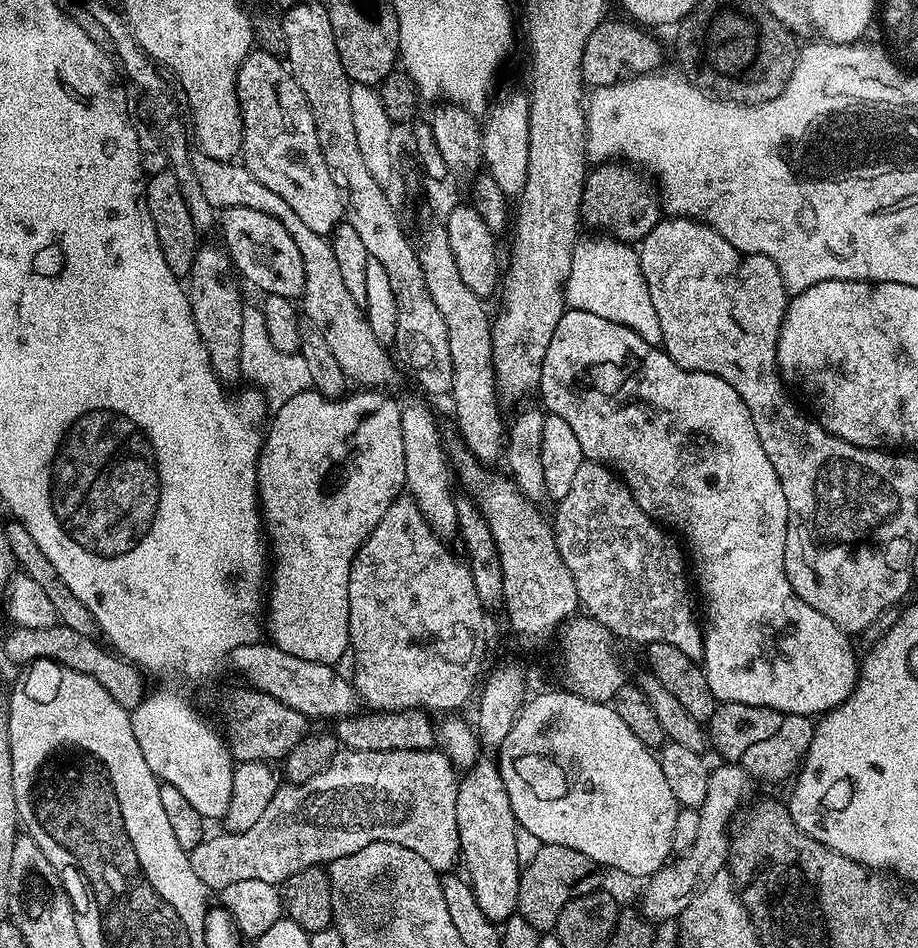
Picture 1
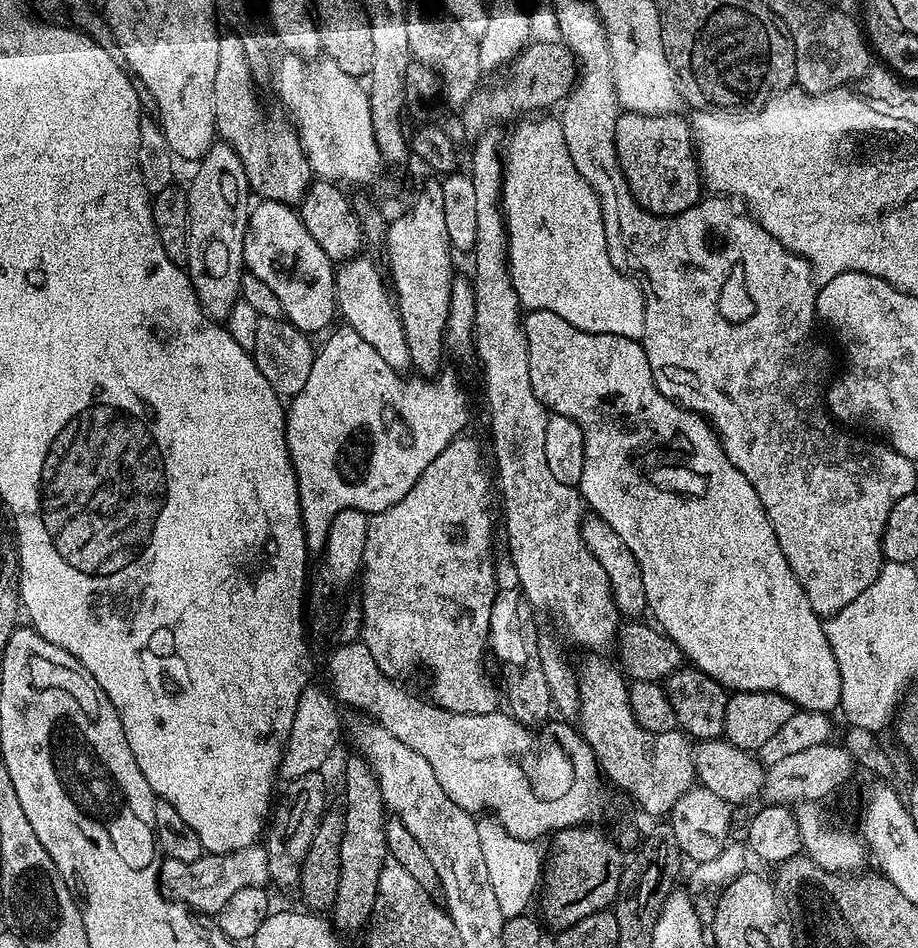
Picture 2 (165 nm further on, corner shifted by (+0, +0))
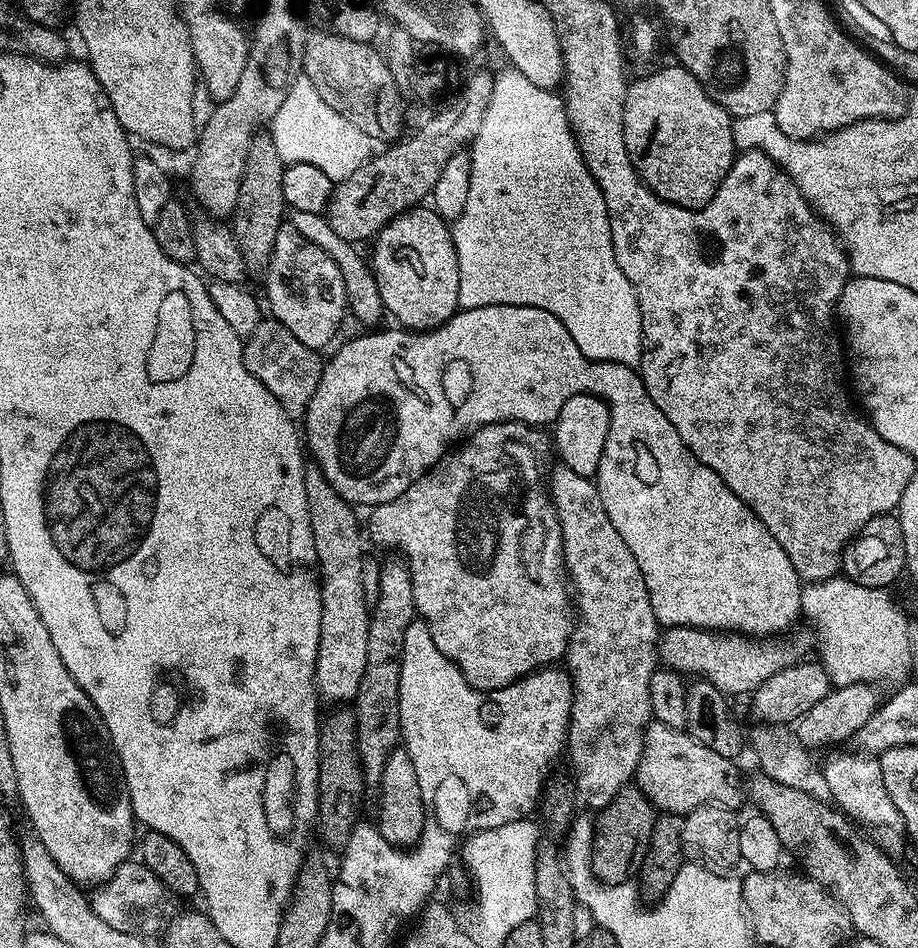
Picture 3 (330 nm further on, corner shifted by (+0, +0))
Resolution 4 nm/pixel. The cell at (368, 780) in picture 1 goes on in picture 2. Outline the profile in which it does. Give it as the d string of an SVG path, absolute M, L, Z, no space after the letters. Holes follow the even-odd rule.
M259 843L233 852L199 856L194 862L160 860L160 886L171 899L201 914L219 914L238 890L264 888L268 879L268 852Z

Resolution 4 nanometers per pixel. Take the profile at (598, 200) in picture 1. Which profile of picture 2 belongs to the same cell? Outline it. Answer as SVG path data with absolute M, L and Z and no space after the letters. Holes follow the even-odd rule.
M621 111L618 122L614 126L616 135L616 157L620 169L624 172L626 182L634 194L634 198L648 212L659 216L676 216L680 212L690 210L702 199L702 173L700 161L694 143L694 129L687 119L683 120L676 112L639 112Z

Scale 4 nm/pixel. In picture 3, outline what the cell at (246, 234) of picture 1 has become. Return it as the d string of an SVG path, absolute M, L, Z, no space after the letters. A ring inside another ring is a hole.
M285 226L278 230L278 238L274 238L267 276L268 304L272 307L274 319L286 326L304 346L324 350L346 317L348 302L342 272L335 265L334 258L304 238L298 230Z

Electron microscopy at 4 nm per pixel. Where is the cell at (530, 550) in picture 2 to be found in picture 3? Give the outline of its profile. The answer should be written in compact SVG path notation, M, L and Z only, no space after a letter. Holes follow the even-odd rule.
M553 464L552 473L546 476L546 487L558 514L564 568L578 613L566 653L566 671L572 677L572 720L568 723L566 756L572 759L571 775L579 803L599 810L633 783L644 749L644 731L653 723L650 678L658 667L658 621L654 606L650 606L642 570L638 570L634 554L630 554L626 542L622 542L618 530L610 523L595 483L582 474L574 474L574 470L564 464Z

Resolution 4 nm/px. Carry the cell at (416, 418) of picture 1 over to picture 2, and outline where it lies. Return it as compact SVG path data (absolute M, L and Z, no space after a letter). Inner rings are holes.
M355 256L348 261L343 261L335 271L337 311L341 319L345 319L343 321L347 327L354 329L370 346L373 346L379 358L385 359L391 369L399 372L407 371L412 362L397 306L385 279L382 280L373 262L362 257Z

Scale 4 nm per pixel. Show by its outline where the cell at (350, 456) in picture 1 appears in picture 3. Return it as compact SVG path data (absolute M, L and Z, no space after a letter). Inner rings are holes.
M491 304L490 306L482 306L481 308L465 308L457 311L455 316L449 318L445 324L438 325L434 329L427 332L408 331L407 328L401 326L393 326L389 332L372 332L376 330L368 330L365 336L356 336L353 340L348 340L332 357L327 357L326 363L321 370L321 380L318 382L317 389L314 390L313 397L310 398L308 407L302 417L302 436L306 441L307 451L314 459L315 467L322 470L322 474L326 478L326 482L338 490L338 494L349 504L353 506L361 506L360 504L368 504L367 506L375 506L382 502L390 502L394 498L398 498L398 494L402 494L402 490L406 490L417 480L419 476L423 476L429 468L433 468L437 462L444 456L461 439L467 438L473 432L477 432L480 428L486 427L488 424L501 424L507 420L515 420L518 424L526 424L529 426L544 426L540 424L551 425L558 418L558 414L562 410L562 406L566 406L566 401L574 398L574 394L590 394L602 398L610 410L610 428L606 434L606 446L602 454L602 462L598 462L598 470L594 477L594 483L598 494L602 498L602 506L606 506L606 515L610 517L610 523L614 525L614 530L618 530L622 542L626 542L626 547L630 550L630 554L634 554L634 562L638 562L638 570L642 570L642 578L646 582L646 590L650 594L650 606L654 606L654 614L657 621L664 626L690 626L691 628L710 628L713 630L723 630L726 632L734 632L751 636L753 638L767 638L777 634L784 634L789 631L797 623L796 619L801 619L800 611L800 589L802 581L798 573L794 570L794 565L790 563L790 558L786 558L786 550L782 550L782 546L778 546L778 542L774 538L774 534L770 534L770 530L766 530L763 522L754 514L754 510L750 510L750 506L746 506L746 502L742 502L742 498L738 498L738 494L734 494L734 490L730 490L730 486L726 486L726 482L722 482L722 478L718 478L718 474L714 474L714 470L710 470L710 466L706 466L700 461L692 451L686 446L686 442L682 442L682 438L678 438L678 430L674 430L674 426L670 426L670 418L666 418L666 414L662 414L662 410L658 410L658 406L654 406L654 402L650 398L650 394L646 390L644 380L641 378L639 371L631 364L619 364L618 362L602 362L601 360L588 360L586 354L582 354L582 350L578 350L574 338L570 338L570 330L566 330L566 326L562 326L562 322L558 322L558 318L554 318L554 314L550 314L541 308L534 306L510 306L509 304Z

